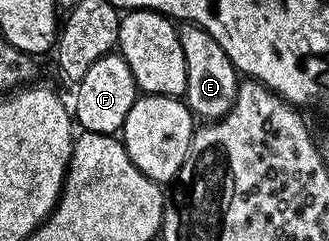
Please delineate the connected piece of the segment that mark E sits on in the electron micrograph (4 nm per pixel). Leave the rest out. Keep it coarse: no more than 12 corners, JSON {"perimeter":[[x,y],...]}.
{"perimeter":[[181,27],[184,101],[198,120],[230,111],[240,75],[224,48]]}

